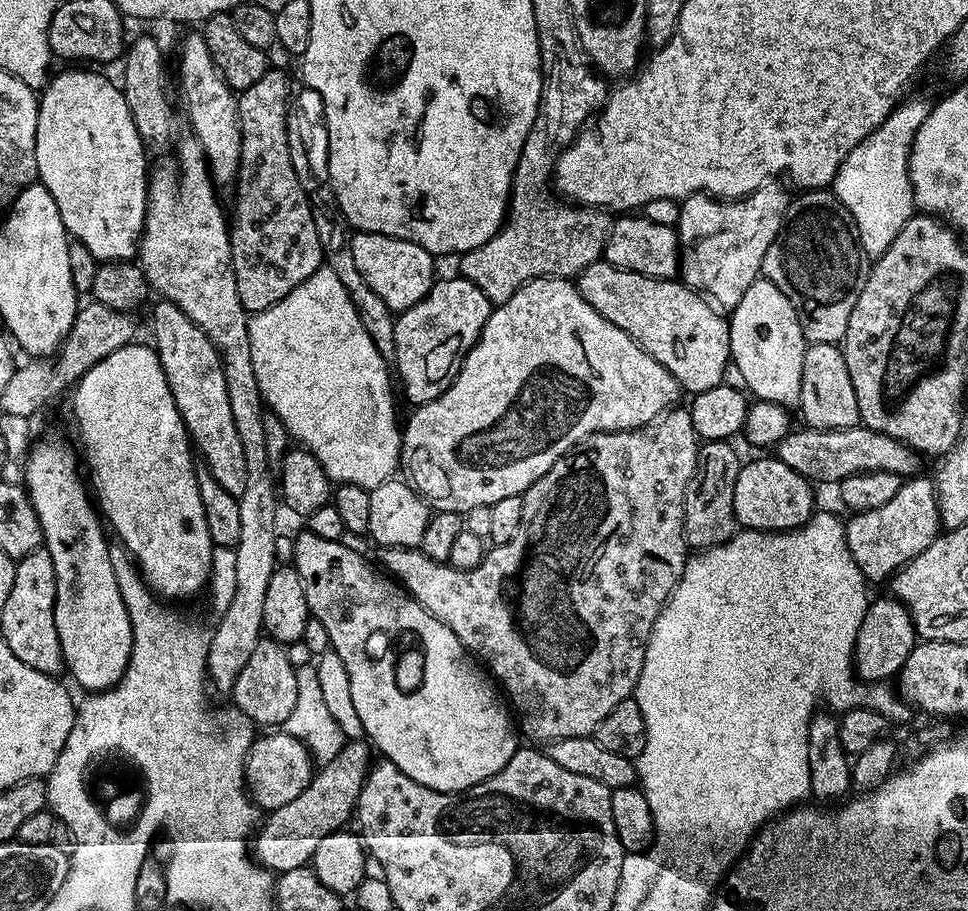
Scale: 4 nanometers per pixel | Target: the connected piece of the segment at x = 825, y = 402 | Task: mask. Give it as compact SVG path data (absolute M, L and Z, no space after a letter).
M808 344L805 347L798 411L804 415L803 423L810 428L838 430L855 428L861 423L858 398L854 398L854 382L850 382L850 370L846 370L843 347L835 344Z

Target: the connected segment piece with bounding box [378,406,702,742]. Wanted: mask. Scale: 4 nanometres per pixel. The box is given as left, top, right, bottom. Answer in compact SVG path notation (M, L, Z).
M676 406L664 413L658 420L651 420L646 426L641 428L631 428L625 432L595 432L592 436L587 436L585 440L581 440L572 451L568 452L558 462L554 462L554 466L550 466L550 470L546 470L546 474L542 474L542 478L538 478L538 482L534 482L530 487L524 491L524 505L522 506L522 526L518 526L518 534L514 534L514 538L510 538L510 542L505 544L498 544L489 547L485 551L482 562L478 566L474 566L474 570L458 570L452 567L451 564L445 562L439 564L430 558L426 558L426 554L421 552L419 548L385 548L381 547L379 567L383 569L389 577L395 578L400 587L404 589L408 595L412 596L418 603L420 603L429 614L434 618L438 618L446 626L450 626L450 630L454 630L454 634L464 643L465 649L477 661L483 662L486 665L487 671L502 685L504 683L503 691L509 692L512 695L510 704L513 709L520 711L520 720L518 716L518 728L521 733L524 732L529 736L529 741L540 742L536 740L544 740L543 742L551 742L554 740L561 740L562 738L578 738L579 736L592 736L595 733L597 726L602 722L602 718L606 718L606 714L610 714L610 710L614 710L614 706L618 706L618 702L629 699L636 691L636 683L642 674L642 662L646 654L646 646L650 634L654 630L654 622L658 618L658 614L664 608L664 603L672 597L672 591L678 586L678 582L684 573L684 562L689 555L690 549L684 543L684 495L686 494L686 486L690 482L690 478L696 469L696 459L698 458L698 450L700 449L702 441L696 435L694 430L694 422L690 422L690 414L687 407Z

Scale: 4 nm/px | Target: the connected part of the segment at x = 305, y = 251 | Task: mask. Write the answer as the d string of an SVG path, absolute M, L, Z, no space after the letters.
M276 66L269 67L268 72L262 74L262 78L258 78L258 82L254 82L254 86L250 86L245 92L239 93L236 102L238 118L240 119L242 146L240 147L240 169L236 175L234 185L236 201L232 204L232 212L230 208L230 246L232 247L232 265L234 266L234 278L238 286L238 298L242 302L245 312L249 314L255 314L274 306L279 300L286 298L286 294L290 294L290 290L294 290L294 286L302 286L302 282L306 282L306 278L310 278L310 274L314 274L324 264L324 251L318 242L318 230L314 230L314 214L310 210L308 192L302 190L302 182L298 182L298 174L294 174L294 166L290 162L290 145L286 142L286 118L288 117L289 103L288 76Z

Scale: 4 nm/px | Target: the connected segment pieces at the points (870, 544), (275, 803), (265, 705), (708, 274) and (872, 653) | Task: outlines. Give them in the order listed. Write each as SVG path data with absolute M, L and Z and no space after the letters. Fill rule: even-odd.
M905 479L900 485L898 494L894 494L894 498L886 502L886 506L878 506L878 510L855 513L851 517L852 521L849 519L845 523L848 549L850 554L854 554L854 562L858 562L858 570L862 570L865 581L884 579L887 581L895 576L905 564L909 564L914 557L922 554L922 550L926 550L926 546L930 546L930 542L934 542L941 531L940 511L936 505L936 485L931 479L920 479Z
M272 730L269 736L256 736L244 763L246 792L257 809L271 810L294 802L314 775L314 759L304 742L283 730Z
M271 638L261 639L260 644L254 646L254 654L250 654L246 666L242 666L242 674L238 674L234 682L231 703L243 715L252 719L253 725L283 726L297 701L296 669L290 662L285 645L278 644Z
M763 184L741 200L722 200L707 194L684 199L680 204L680 220L675 225L680 237L679 279L721 309L736 308L761 275L766 250L770 250L770 242L774 242L784 225L790 196L778 185Z
M887 598L888 600L873 599L869 603L866 614L862 618L862 626L858 626L858 638L856 645L852 651L852 662L854 672L861 681L864 682L888 682L891 681L902 670L902 666L906 662L906 658L910 658L910 654L917 646L918 637L916 635L916 627L912 621L912 615L908 613L908 608L903 602L895 598Z

